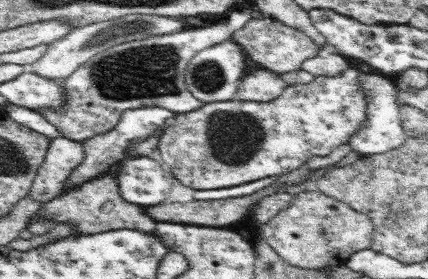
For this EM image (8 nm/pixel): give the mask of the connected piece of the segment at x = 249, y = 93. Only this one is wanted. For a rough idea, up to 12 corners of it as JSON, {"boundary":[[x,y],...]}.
{"boundary":[[259,70],[239,82],[236,99],[271,101],[286,84]]}

